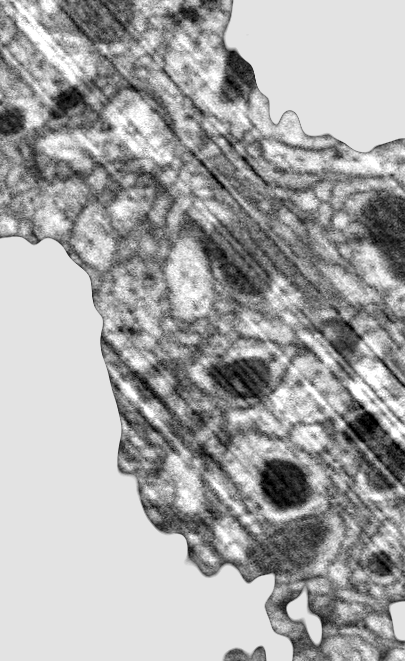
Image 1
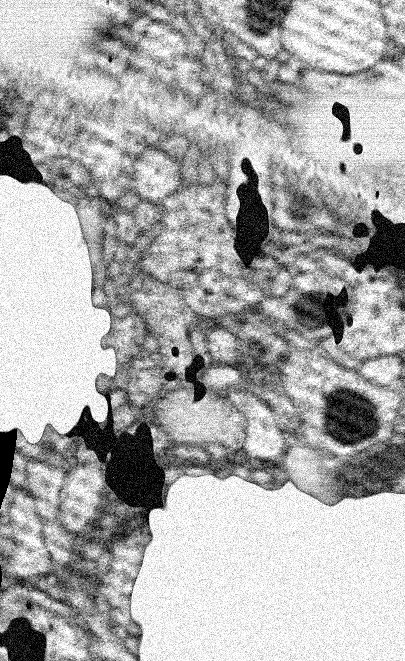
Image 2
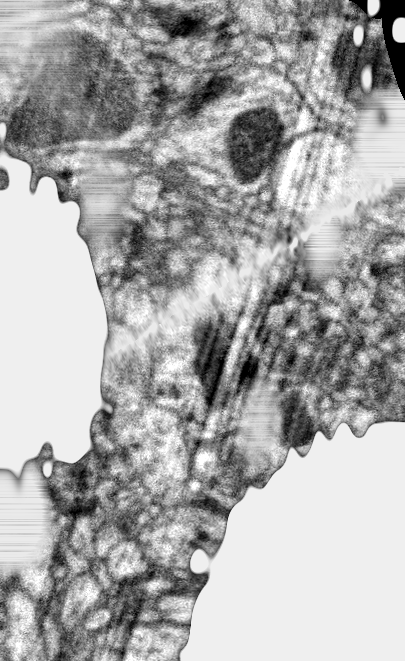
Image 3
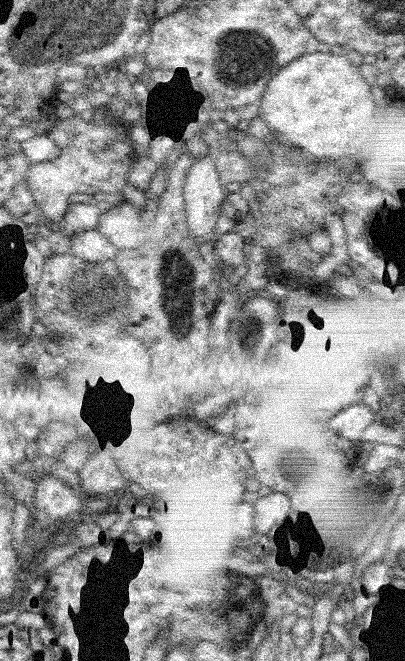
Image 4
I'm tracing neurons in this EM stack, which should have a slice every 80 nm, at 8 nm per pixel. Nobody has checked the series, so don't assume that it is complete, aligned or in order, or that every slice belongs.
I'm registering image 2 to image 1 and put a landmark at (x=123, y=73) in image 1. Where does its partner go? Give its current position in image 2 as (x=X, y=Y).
(x=152, y=8)

